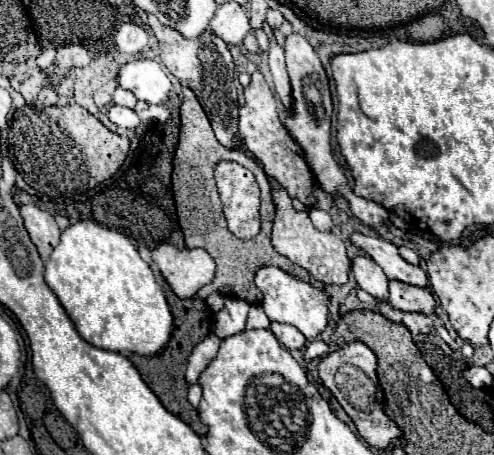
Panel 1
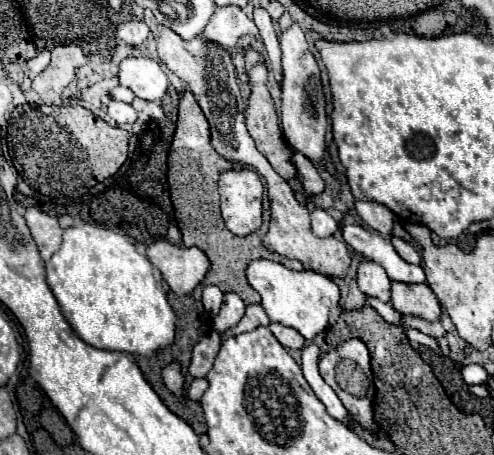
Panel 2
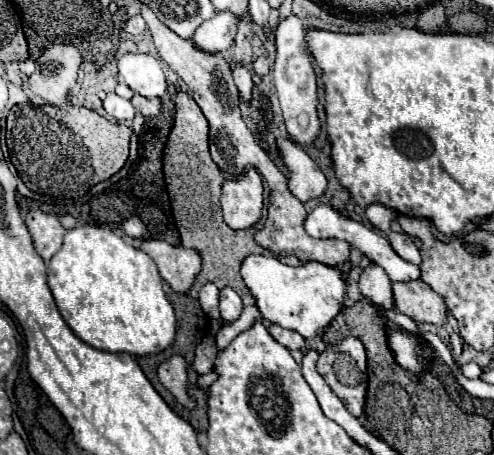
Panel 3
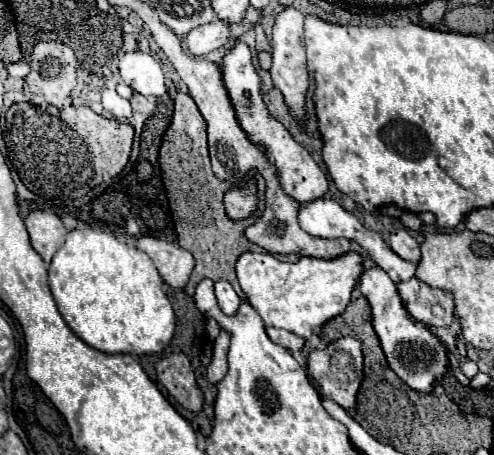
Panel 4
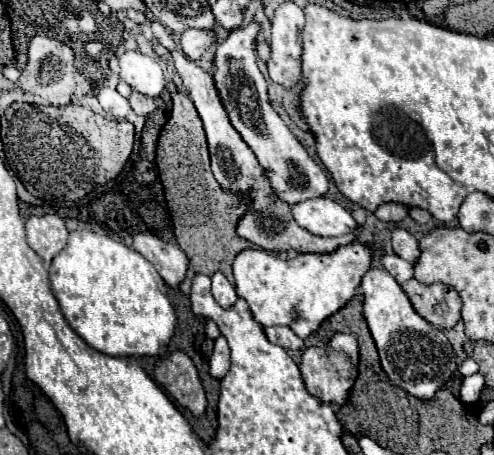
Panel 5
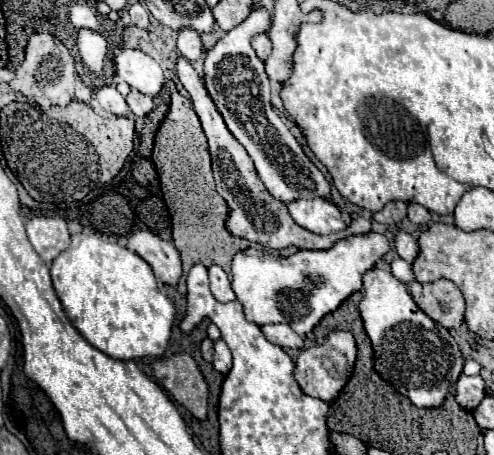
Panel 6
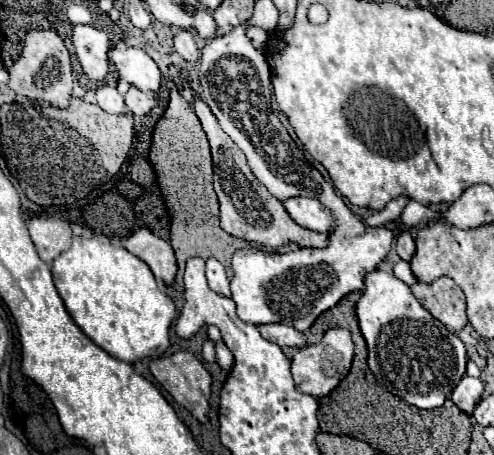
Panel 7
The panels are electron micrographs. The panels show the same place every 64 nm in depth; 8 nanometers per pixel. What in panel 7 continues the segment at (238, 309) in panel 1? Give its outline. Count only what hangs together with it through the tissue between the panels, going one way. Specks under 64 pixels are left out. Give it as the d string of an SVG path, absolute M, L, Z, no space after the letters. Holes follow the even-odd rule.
M214 258L206 260L206 278L208 278L208 286L216 294L230 298L230 280L226 276L224 266L218 260L214 260Z

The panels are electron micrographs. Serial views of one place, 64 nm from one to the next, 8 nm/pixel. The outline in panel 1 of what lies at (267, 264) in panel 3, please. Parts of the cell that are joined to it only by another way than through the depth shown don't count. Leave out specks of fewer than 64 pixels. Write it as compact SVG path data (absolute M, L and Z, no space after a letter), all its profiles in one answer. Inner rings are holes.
M268 266L260 268L256 272L256 286L262 290L264 300L262 308L270 322L282 322L282 324L294 324L308 342L312 342L328 324L328 300L324 288L316 288L314 284L306 284L290 274L286 274L280 268Z

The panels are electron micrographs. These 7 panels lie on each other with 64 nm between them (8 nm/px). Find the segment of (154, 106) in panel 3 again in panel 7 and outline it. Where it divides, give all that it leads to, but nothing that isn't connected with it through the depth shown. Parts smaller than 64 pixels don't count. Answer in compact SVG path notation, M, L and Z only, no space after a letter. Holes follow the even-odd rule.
M130 88L130 90L126 92L126 96L124 96L124 102L126 102L126 106L128 106L134 114L138 114L138 116L148 114L148 112L156 106L156 100L154 100L152 96L140 92L138 88Z

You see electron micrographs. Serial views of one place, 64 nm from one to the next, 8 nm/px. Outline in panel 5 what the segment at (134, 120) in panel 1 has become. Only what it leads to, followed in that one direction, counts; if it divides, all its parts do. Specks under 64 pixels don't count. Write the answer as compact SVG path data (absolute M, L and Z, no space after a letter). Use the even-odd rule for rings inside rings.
M110 86L100 88L100 92L98 92L98 102L100 102L100 106L104 108L104 112L110 114L112 118L126 118L126 116L132 112L128 100L122 98L122 96L116 92L116 88L110 88Z

